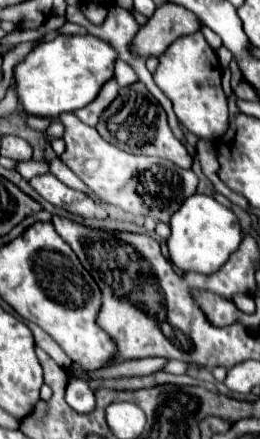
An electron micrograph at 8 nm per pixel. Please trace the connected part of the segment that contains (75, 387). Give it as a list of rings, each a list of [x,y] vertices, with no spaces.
[[[72,365],[72,369],[78,373],[78,377],[74,377],[66,389],[66,403],[76,409],[78,413],[88,413],[96,407],[96,401],[92,399],[92,391],[90,391],[90,379],[84,377],[88,371],[80,369],[80,365]]]

